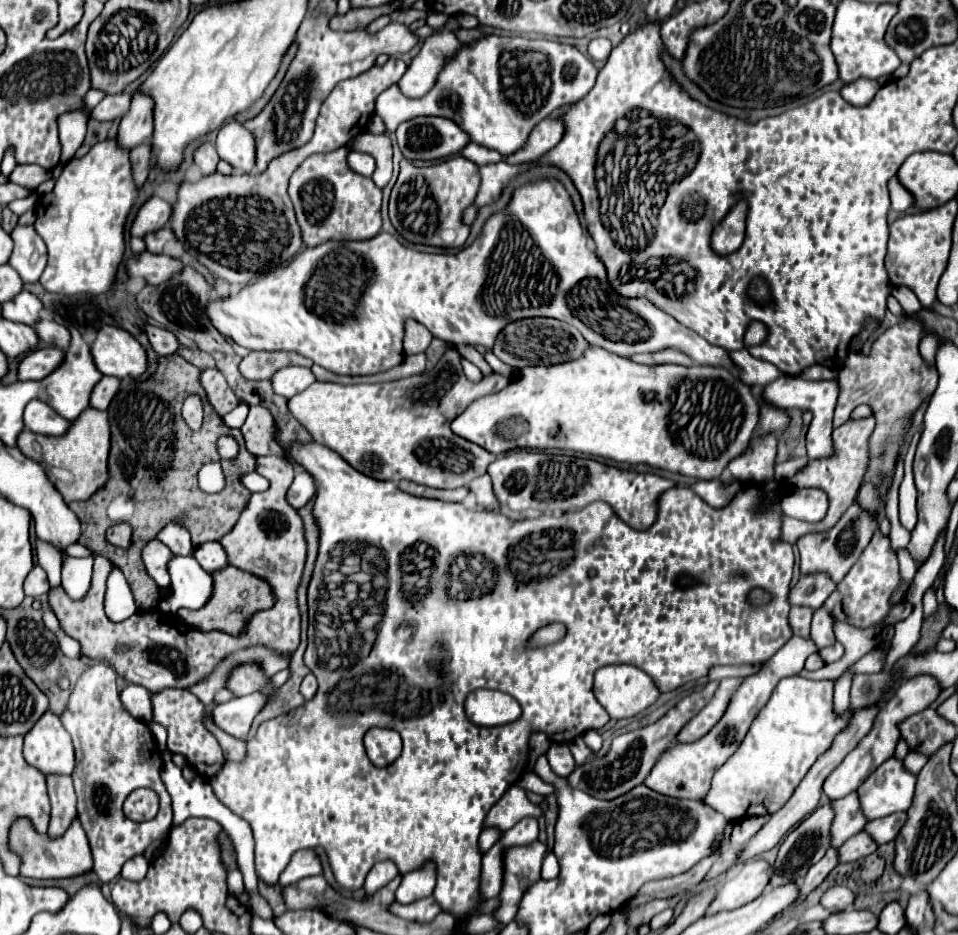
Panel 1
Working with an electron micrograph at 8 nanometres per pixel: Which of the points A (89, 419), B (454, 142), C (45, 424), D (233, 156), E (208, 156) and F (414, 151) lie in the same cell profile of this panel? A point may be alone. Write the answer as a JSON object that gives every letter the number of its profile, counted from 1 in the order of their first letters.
{"A":1,"B":2,"C":3,"D":4,"E":5,"F":2}

